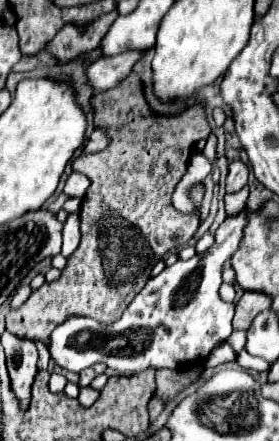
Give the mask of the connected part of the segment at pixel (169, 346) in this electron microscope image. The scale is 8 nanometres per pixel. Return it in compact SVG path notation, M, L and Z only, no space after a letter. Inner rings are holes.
M247 209L227 217L217 229L215 243L209 251L189 261L177 261L149 279L115 323L103 325L89 317L71 317L61 323L51 333L51 359L73 373L81 373L95 363L105 363L121 375L133 375L149 367L181 369L183 365L207 359L207 355L231 335L233 303L225 303L219 297L223 283L221 269L237 251L245 225Z

